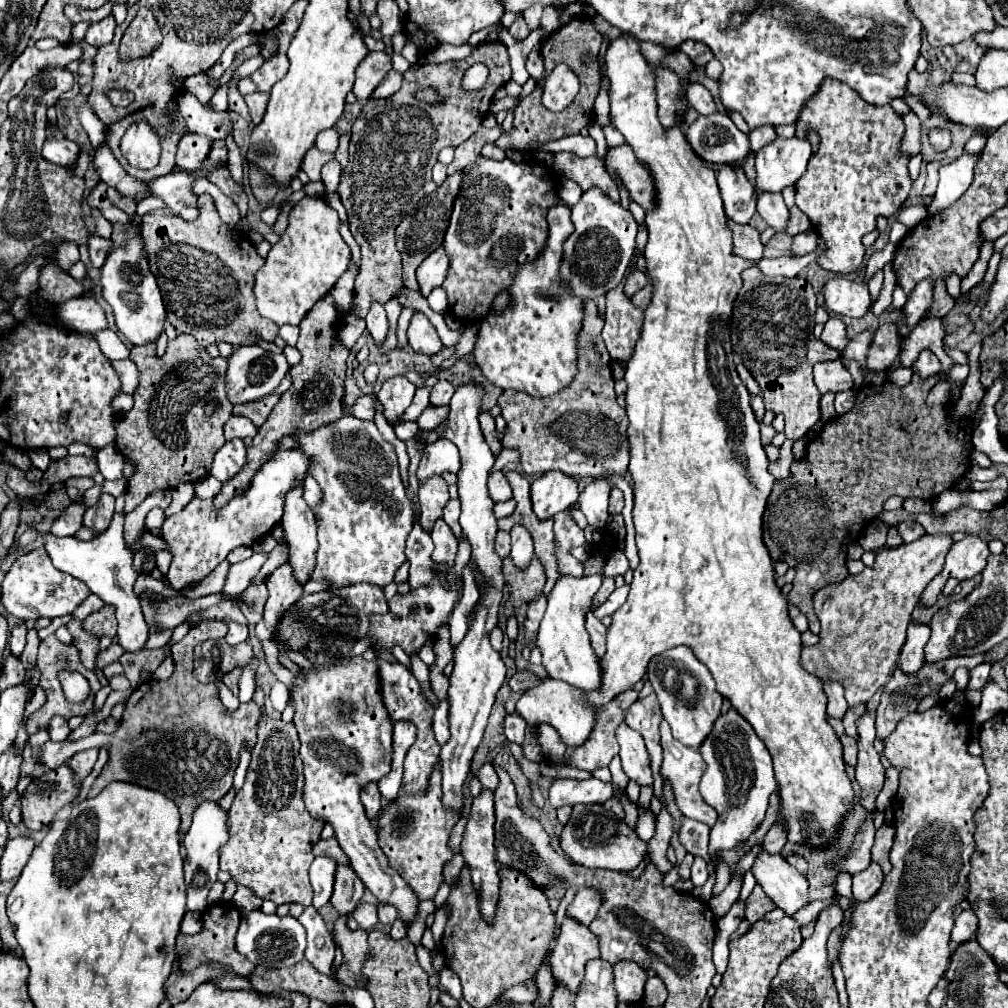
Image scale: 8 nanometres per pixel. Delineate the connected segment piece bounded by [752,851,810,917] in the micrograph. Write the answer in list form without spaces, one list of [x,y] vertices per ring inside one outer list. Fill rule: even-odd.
[[[760,853],[752,865],[752,875],[764,893],[780,907],[788,917],[810,903],[808,881],[794,867],[786,863],[782,855]]]

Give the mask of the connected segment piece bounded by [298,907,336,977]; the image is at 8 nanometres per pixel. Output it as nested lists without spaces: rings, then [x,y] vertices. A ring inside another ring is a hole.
[[[306,907],[304,913],[298,917],[298,921],[304,925],[308,933],[308,947],[304,953],[304,959],[322,975],[334,977],[334,939],[332,933],[328,933],[322,917],[314,907]]]

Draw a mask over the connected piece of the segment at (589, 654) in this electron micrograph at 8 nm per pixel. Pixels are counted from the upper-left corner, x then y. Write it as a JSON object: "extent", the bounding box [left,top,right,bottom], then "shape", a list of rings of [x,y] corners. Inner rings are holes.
{"extent":[536,551,628,689],"shape":[[[618,551],[610,557],[602,575],[590,575],[590,577],[580,577],[580,579],[562,575],[560,581],[554,585],[552,593],[548,595],[548,609],[544,613],[544,619],[540,623],[540,631],[536,637],[536,647],[542,653],[542,667],[546,669],[548,677],[562,679],[580,689],[598,689],[602,673],[600,673],[598,657],[594,655],[594,649],[590,647],[588,631],[584,627],[584,615],[592,607],[592,597],[600,589],[602,577],[604,575],[616,577],[616,575],[624,575],[626,571],[628,571],[628,559],[622,551]]]}

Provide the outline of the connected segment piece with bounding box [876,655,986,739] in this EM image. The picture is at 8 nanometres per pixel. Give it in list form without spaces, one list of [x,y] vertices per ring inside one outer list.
[[[974,655],[974,657],[950,657],[950,659],[940,661],[940,663],[924,665],[914,677],[904,675],[900,669],[896,669],[896,671],[892,673],[890,681],[888,681],[886,687],[884,687],[880,705],[878,705],[878,709],[876,709],[876,711],[878,711],[878,715],[876,715],[876,737],[878,737],[878,739],[884,739],[884,737],[896,727],[896,723],[898,723],[902,717],[906,717],[908,713],[914,713],[914,711],[916,711],[916,707],[918,707],[918,703],[920,703],[920,699],[922,699],[924,695],[928,695],[928,693],[932,693],[932,691],[938,691],[938,689],[942,687],[942,683],[954,675],[954,671],[956,671],[958,667],[974,669],[976,665],[980,665],[980,663],[984,663],[984,661],[986,661],[984,655]]]

